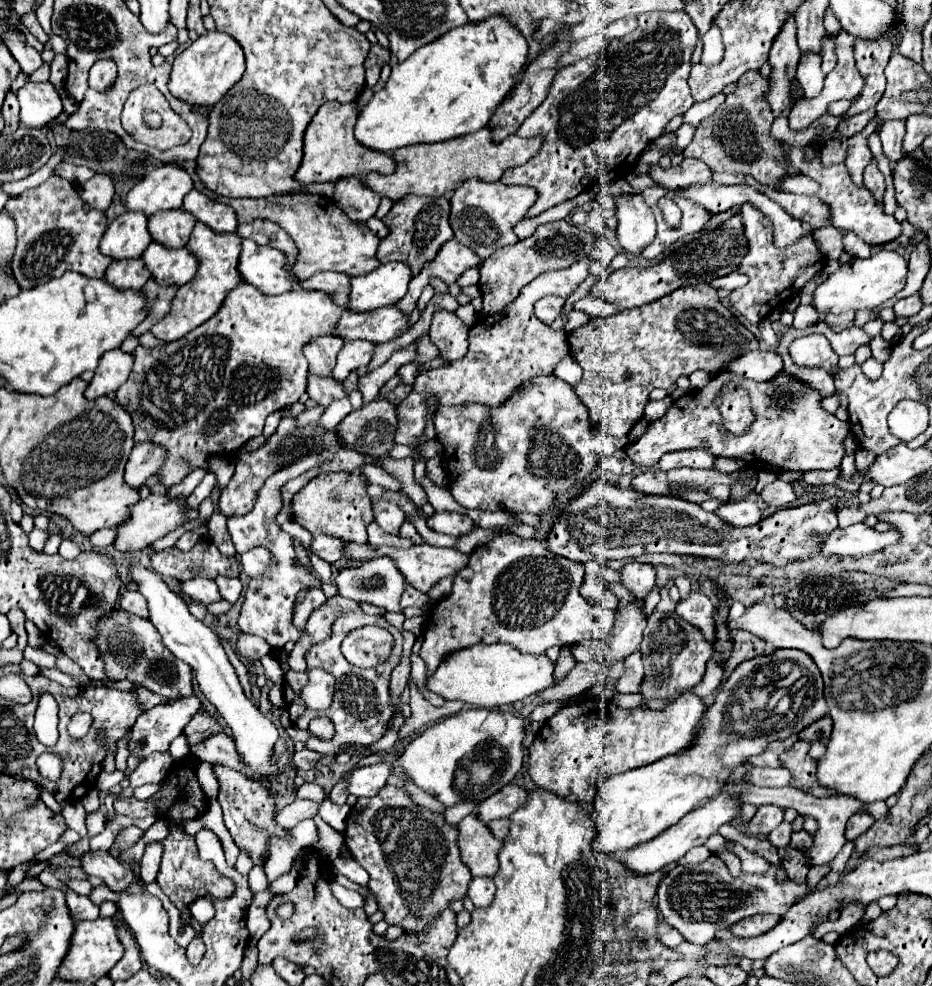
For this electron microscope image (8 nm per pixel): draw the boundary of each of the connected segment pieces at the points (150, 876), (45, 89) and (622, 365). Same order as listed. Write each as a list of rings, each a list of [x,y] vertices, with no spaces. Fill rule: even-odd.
[[[150,842],[146,846],[142,862],[140,862],[140,878],[144,880],[144,884],[154,882],[154,878],[158,874],[160,858],[162,858],[162,844],[160,842]]]
[[[26,84],[18,90],[20,122],[28,128],[50,124],[62,112],[62,100],[52,84]]]
[[[708,284],[680,288],[652,304],[632,310],[622,310],[610,318],[592,318],[568,334],[568,344],[570,344],[570,356],[584,370],[584,376],[580,384],[574,386],[574,392],[588,408],[590,422],[616,438],[626,436],[630,428],[642,418],[648,394],[654,388],[668,390],[676,384],[680,376],[690,376],[696,370],[706,370],[710,374],[716,374],[720,366],[726,364],[728,360],[734,360],[736,356],[742,356],[744,352],[756,350],[760,346],[756,336],[750,330],[746,330],[728,308],[720,304],[716,290]]]

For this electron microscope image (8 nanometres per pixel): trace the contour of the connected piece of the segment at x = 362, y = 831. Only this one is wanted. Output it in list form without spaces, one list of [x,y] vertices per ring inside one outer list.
[[[388,784],[374,798],[358,798],[346,820],[344,842],[352,852],[354,860],[370,874],[372,880],[368,886],[380,898],[378,906],[384,912],[384,920],[388,924],[402,926],[406,932],[420,932],[432,918],[436,918],[438,912],[448,908],[450,900],[464,898],[464,894],[468,892],[468,882],[472,880],[472,874],[460,860],[456,836],[458,828],[448,826],[444,816],[432,814],[430,810],[418,806],[404,790]]]

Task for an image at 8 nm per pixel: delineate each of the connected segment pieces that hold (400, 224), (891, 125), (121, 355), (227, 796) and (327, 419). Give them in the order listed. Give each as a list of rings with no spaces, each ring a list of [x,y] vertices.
[[[416,194],[404,196],[382,218],[382,222],[388,226],[390,232],[380,242],[378,260],[382,264],[392,260],[404,260],[406,264],[410,264],[412,272],[418,274],[424,262],[432,260],[440,250],[440,246],[454,236],[448,218],[450,218],[450,200],[446,196],[438,196],[438,198],[422,198]]]
[[[882,120],[878,126],[878,136],[882,140],[884,154],[894,164],[902,156],[902,140],[906,134],[906,120]]]
[[[120,348],[106,352],[100,358],[100,364],[94,372],[92,382],[88,384],[86,396],[92,400],[92,398],[106,396],[110,392],[116,392],[128,380],[132,372],[132,364],[134,364],[132,354],[122,352]]]
[[[216,764],[214,772],[216,772],[218,782],[220,782],[218,802],[224,810],[224,822],[226,822],[228,832],[232,834],[236,846],[240,850],[248,852],[254,866],[264,866],[266,860],[270,858],[268,840],[272,836],[286,838],[286,832],[288,832],[276,822],[276,798],[278,798],[278,794],[274,794],[272,790],[264,788],[260,782],[250,780],[242,772],[236,772],[232,768],[224,768],[224,766]]]
[[[342,398],[342,400],[334,400],[322,414],[320,418],[320,424],[324,424],[324,428],[336,428],[340,424],[340,420],[352,412],[352,406],[350,406],[350,400],[348,398]]]

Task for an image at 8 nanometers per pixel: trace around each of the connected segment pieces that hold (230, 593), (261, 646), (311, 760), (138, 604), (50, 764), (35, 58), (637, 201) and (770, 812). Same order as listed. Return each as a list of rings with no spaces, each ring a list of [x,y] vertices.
[[[218,576],[216,578],[216,584],[220,588],[220,594],[224,600],[228,600],[230,604],[234,604],[238,598],[240,598],[240,592],[242,592],[242,582],[240,578],[224,578],[224,576]]]
[[[240,632],[238,634],[238,640],[236,640],[236,654],[250,666],[258,664],[262,656],[266,656],[272,648],[268,646],[268,642],[260,636],[254,636],[254,634],[246,634],[246,632]]]
[[[304,748],[302,752],[296,752],[296,754],[294,754],[294,764],[296,764],[296,768],[300,768],[300,770],[310,770],[310,768],[314,768],[314,766],[318,764],[318,760],[320,760],[320,754],[314,752],[314,750],[308,750],[308,748]]]
[[[126,590],[122,594],[122,598],[120,598],[120,608],[126,610],[126,612],[132,612],[132,614],[138,614],[138,616],[148,618],[148,608],[146,608],[144,596],[140,596],[140,592]]]
[[[44,752],[44,754],[38,756],[36,766],[38,766],[38,772],[40,772],[44,778],[50,778],[50,780],[56,781],[60,778],[60,774],[62,774],[64,760],[62,760],[62,754]]]
[[[12,28],[4,34],[4,40],[6,40],[6,46],[12,52],[12,56],[18,60],[24,74],[32,74],[34,70],[38,70],[44,64],[40,54],[32,46],[28,46],[22,36],[14,34]]]
[[[642,196],[632,198],[616,198],[616,216],[618,216],[618,242],[620,246],[640,256],[646,246],[650,246],[656,238],[656,220],[648,204],[642,200]]]
[[[760,806],[756,816],[748,822],[748,824],[742,825],[738,819],[733,820],[733,826],[740,832],[744,832],[746,836],[754,836],[754,838],[768,838],[768,834],[784,820],[784,810],[782,808],[776,808],[776,806]]]

